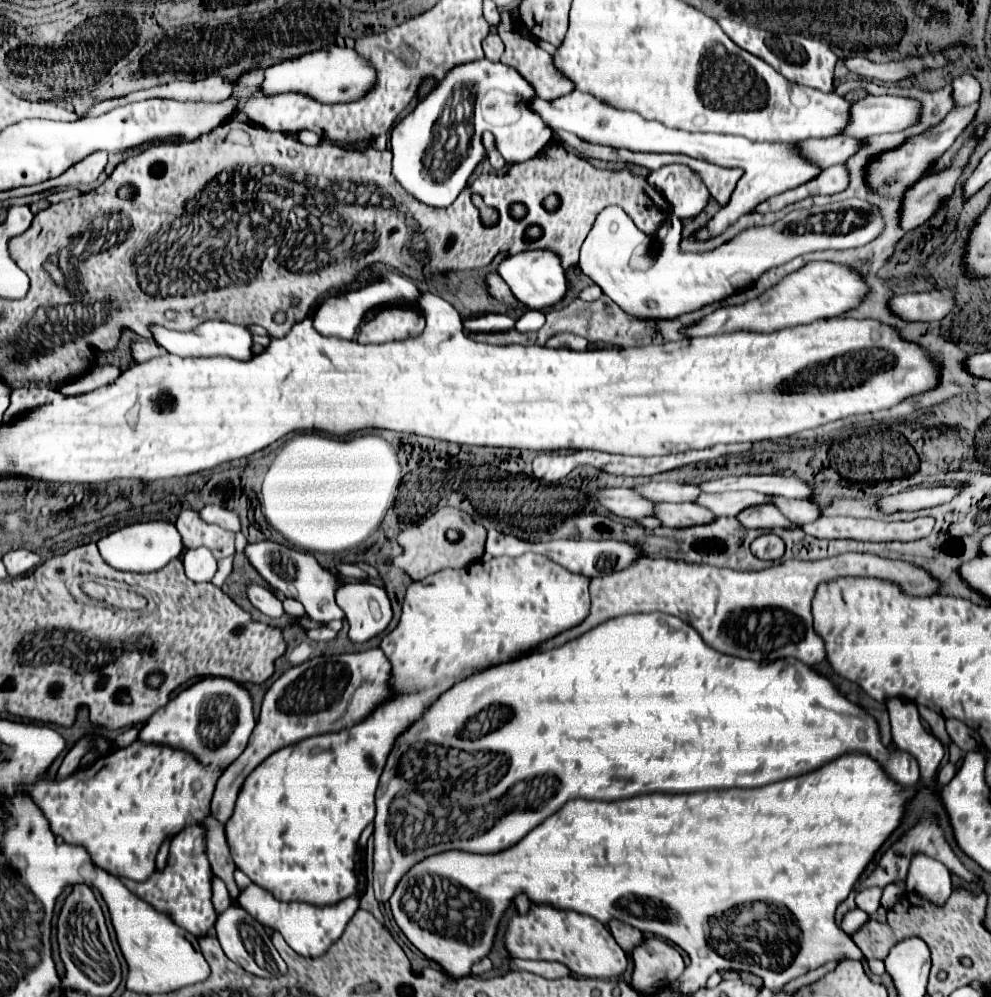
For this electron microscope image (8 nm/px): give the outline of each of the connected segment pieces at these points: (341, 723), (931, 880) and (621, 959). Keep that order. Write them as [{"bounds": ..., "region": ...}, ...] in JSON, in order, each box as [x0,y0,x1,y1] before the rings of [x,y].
[{"bounds":[212,649,394,825],"region":[[[380,649],[328,655],[328,657],[322,655],[288,669],[266,691],[262,701],[262,711],[250,735],[246,751],[236,761],[232,761],[232,765],[228,765],[228,769],[218,779],[212,799],[212,815],[222,825],[226,825],[226,821],[234,811],[238,791],[248,773],[278,749],[294,745],[314,735],[326,735],[350,729],[356,723],[364,721],[380,703],[388,701],[394,695],[390,687],[390,677],[392,677],[392,665]]]},{"bounds":[906,853,952,905],"region":[[[914,853],[908,869],[906,889],[918,893],[920,897],[936,905],[942,905],[952,893],[950,871],[940,861],[924,853]]]},{"bounds":[506,905,626,979],"region":[[[532,905],[528,915],[514,915],[506,931],[506,947],[512,957],[560,961],[580,977],[610,979],[626,969],[626,953],[614,941],[608,927],[588,915],[574,911],[558,911],[548,905]]]}]

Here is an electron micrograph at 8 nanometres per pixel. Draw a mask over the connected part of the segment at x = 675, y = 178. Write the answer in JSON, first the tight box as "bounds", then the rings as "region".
{"bounds":[648,165,710,217],"region":[[[666,165],[648,175],[648,183],[664,195],[676,217],[696,217],[704,211],[710,193],[702,179],[686,165]]]}

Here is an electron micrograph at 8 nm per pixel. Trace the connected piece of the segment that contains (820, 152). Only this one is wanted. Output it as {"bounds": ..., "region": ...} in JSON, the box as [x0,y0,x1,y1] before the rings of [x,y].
{"bounds":[794,135,860,169],"region":[[[834,135],[824,139],[810,139],[810,141],[798,141],[794,143],[798,151],[802,151],[808,161],[814,161],[820,169],[832,167],[836,163],[846,163],[850,155],[854,155],[860,147],[860,139]]]}

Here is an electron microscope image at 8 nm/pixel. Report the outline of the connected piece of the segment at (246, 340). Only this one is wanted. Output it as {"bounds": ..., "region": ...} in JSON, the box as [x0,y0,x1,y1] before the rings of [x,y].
{"bounds":[148,321,252,361],"region":[[[204,321],[194,331],[188,331],[188,333],[170,331],[170,329],[164,329],[160,325],[148,325],[148,331],[150,331],[152,339],[160,347],[164,347],[168,353],[172,353],[172,355],[180,355],[180,357],[216,357],[216,355],[226,355],[226,357],[240,359],[240,361],[246,361],[246,359],[252,357],[252,351],[250,351],[252,335],[242,325],[232,325],[232,323],[226,323],[226,321]]]}

